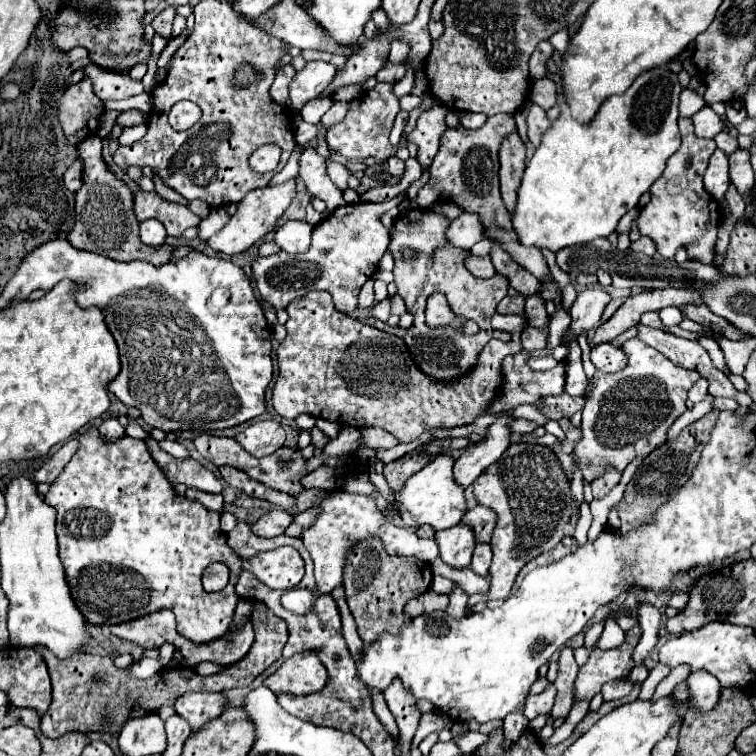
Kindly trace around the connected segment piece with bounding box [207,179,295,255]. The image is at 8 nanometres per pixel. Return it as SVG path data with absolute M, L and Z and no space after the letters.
M287 181L283 185L277 187L263 187L263 189L255 189L251 193L245 195L245 199L239 203L237 213L229 219L229 223L215 233L213 237L207 239L207 245L213 251L225 253L225 255L239 255L243 251L247 251L253 243L257 243L261 237L265 237L269 231L273 231L275 221L283 215L283 211L289 207L289 203L295 197L295 181Z

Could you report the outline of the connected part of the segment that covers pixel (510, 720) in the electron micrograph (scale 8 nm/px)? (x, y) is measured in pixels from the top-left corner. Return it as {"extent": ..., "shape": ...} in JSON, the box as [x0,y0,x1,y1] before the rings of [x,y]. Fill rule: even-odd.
{"extent":[503,711,529,749],"shape":[[[515,711],[507,715],[507,719],[503,721],[503,749],[511,749],[511,745],[515,745],[515,741],[519,739],[519,735],[527,731],[527,725],[529,721],[525,719],[523,711]]]}

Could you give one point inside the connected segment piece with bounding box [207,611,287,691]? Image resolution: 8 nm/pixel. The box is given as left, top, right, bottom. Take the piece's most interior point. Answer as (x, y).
(270, 632)

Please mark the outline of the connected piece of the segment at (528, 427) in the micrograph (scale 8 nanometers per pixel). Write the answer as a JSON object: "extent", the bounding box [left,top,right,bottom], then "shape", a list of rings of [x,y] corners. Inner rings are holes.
{"extent":[510,418,538,433],"shape":[[[524,418],[517,419],[510,425],[512,433],[532,433],[536,428],[538,428],[536,422]]]}

